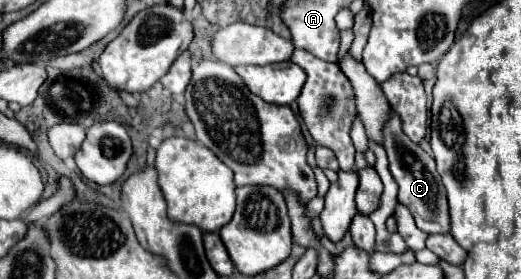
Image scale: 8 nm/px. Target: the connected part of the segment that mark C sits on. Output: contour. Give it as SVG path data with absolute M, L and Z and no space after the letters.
M393 116L393 120L389 120L389 128L385 128L383 148L389 156L389 172L399 186L399 202L411 210L417 228L421 228L427 234L447 234L449 232L447 192L439 172L435 170L435 160L401 132L401 120L397 120L397 116Z

